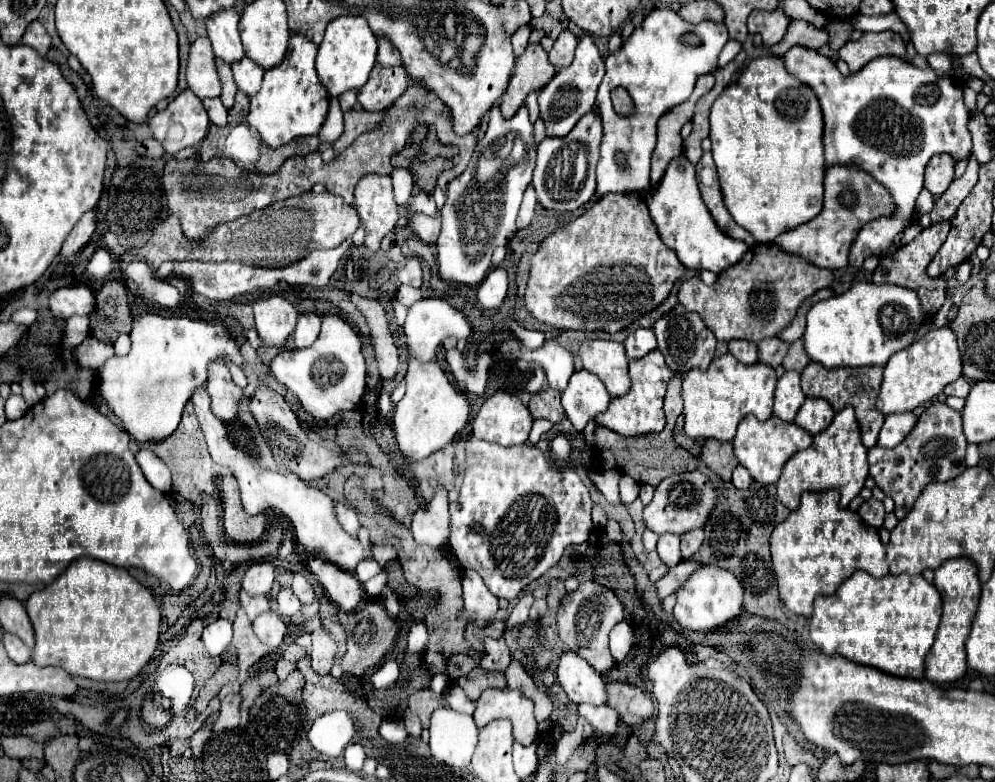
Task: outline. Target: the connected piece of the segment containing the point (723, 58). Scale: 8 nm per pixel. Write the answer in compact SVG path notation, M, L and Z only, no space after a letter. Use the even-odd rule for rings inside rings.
M729 39L727 45L723 47L721 55L719 55L719 67L725 67L725 65L727 65L739 51L741 51L741 43L735 41L735 39Z

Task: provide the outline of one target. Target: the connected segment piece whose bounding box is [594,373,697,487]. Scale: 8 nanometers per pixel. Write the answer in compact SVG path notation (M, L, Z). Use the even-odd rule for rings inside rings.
M677 373L669 385L667 385L667 395L665 395L665 429L659 433L649 433L649 435L635 435L635 437L625 437L625 435L617 435L615 431L609 431L607 427L597 426L595 429L595 445L604 446L615 455L617 465L621 467L623 473L633 475L633 479L637 479L637 483L649 483L649 485L659 485L661 479L675 475L675 473L685 473L685 471L693 471L695 469L695 457L689 455L683 447L679 447L673 441L673 427L675 427L675 419L681 415L683 411L683 399L681 399L681 381L683 375Z

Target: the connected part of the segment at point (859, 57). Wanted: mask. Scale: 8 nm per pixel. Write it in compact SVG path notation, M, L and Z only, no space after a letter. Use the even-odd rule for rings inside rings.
M895 31L863 33L857 41L847 41L839 49L839 55L849 65L851 73L857 73L861 67L877 57L905 59L905 43Z

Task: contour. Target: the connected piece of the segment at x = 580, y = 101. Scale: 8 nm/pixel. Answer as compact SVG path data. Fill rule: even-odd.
M581 39L575 51L575 59L569 67L557 71L557 75L539 91L539 111L545 123L547 137L565 137L575 127L575 123L595 107L595 97L599 83L605 75L605 63L593 43L593 39Z

